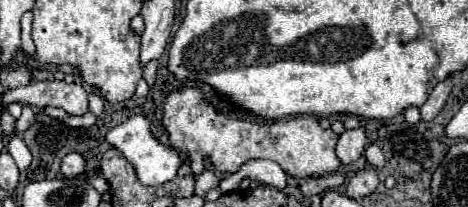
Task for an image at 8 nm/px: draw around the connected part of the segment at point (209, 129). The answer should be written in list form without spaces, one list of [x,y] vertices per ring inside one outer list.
[[[181,88],[167,96],[163,124],[169,132],[171,146],[187,152],[189,160],[209,160],[219,172],[237,172],[241,164],[251,158],[267,158],[277,162],[287,174],[297,178],[327,176],[339,170],[341,162],[335,156],[337,134],[323,130],[317,116],[297,116],[287,120],[275,120],[271,124],[257,124],[251,120],[231,118],[219,114],[211,104],[203,100],[197,88]]]

